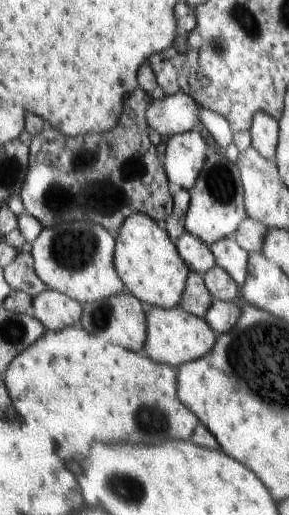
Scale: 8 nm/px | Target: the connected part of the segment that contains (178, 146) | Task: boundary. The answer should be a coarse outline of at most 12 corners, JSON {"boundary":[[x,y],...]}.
{"boundary":[[199,128],[170,137],[170,184],[193,189],[206,161]]}

